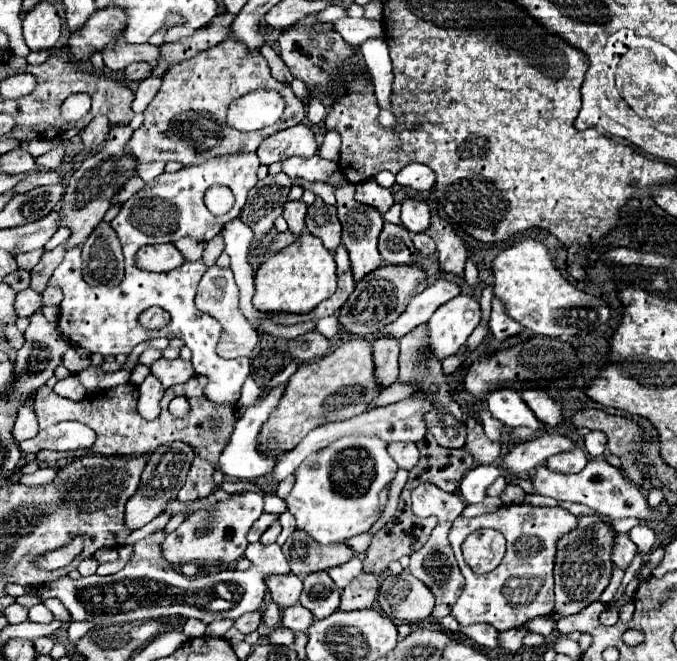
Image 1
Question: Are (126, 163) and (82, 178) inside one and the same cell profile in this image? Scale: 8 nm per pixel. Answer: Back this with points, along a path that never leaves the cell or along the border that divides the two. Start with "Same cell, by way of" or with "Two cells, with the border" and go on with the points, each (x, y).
Same cell, by way of (104, 167)

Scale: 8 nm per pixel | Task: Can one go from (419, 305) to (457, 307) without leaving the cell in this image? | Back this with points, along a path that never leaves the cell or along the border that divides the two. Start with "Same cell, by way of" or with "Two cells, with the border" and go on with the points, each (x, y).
Two cells, with the border (428, 323), (428, 320), (437, 312), (440, 306), (461, 294)

